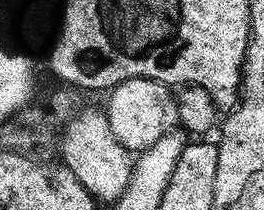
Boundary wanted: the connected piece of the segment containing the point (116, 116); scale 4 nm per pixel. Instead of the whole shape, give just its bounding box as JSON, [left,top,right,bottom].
[106,78,177,152]

